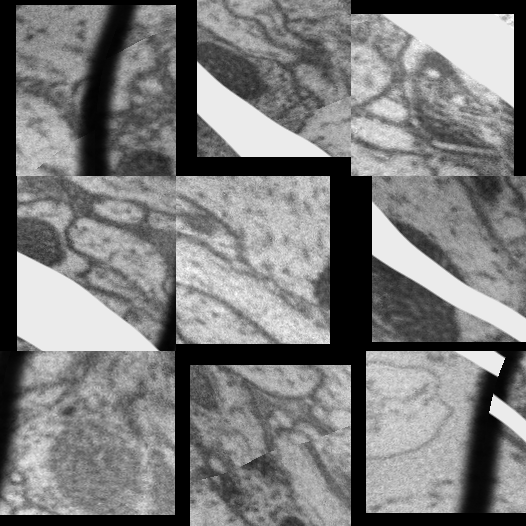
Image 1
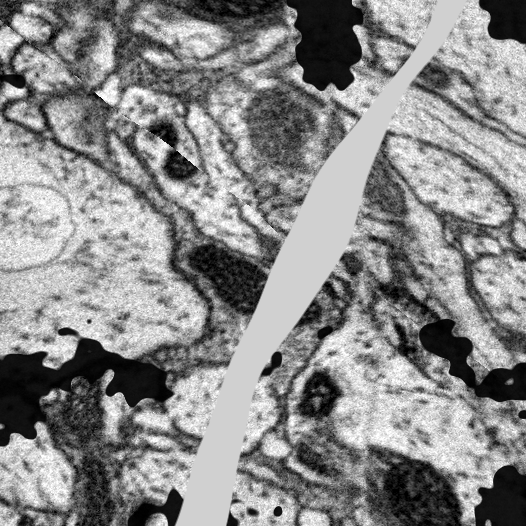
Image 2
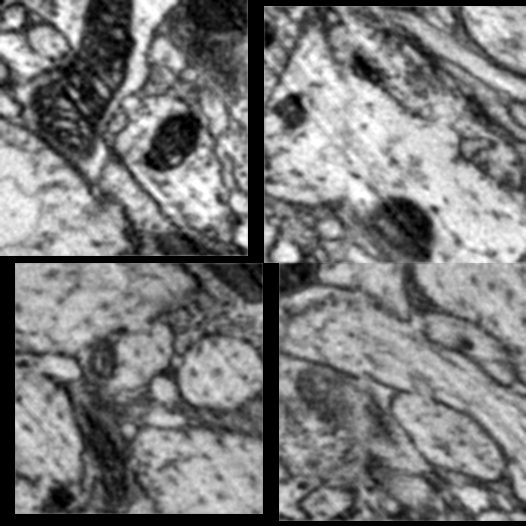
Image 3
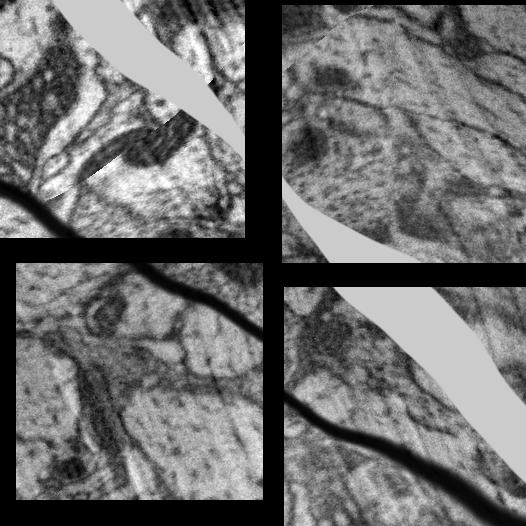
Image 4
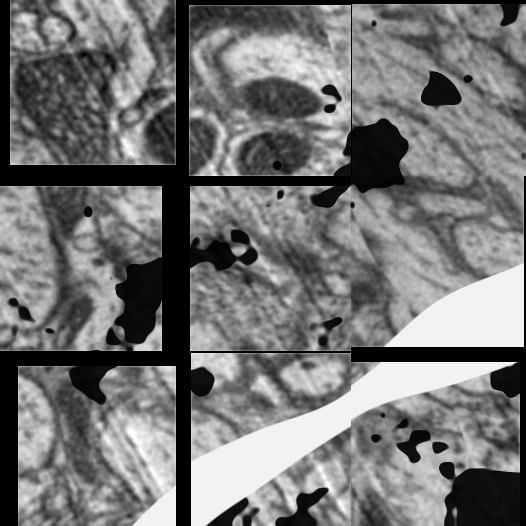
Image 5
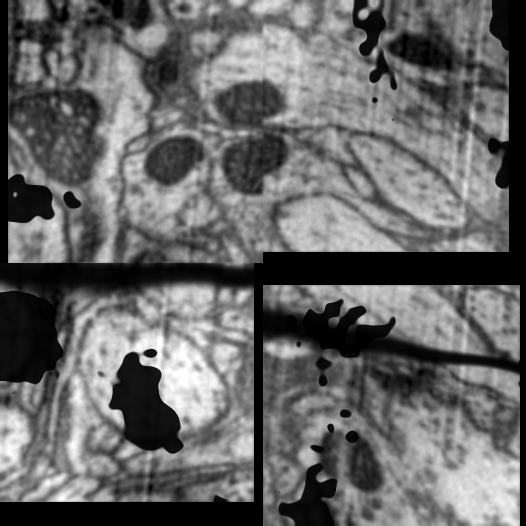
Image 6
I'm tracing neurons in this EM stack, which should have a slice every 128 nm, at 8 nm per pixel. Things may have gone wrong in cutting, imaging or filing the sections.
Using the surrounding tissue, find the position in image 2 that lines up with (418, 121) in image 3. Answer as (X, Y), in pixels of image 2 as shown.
(447, 393)

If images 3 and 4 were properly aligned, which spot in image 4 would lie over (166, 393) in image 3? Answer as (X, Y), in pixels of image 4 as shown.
(174, 370)

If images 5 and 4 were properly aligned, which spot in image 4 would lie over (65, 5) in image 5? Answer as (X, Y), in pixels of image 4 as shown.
(3, 44)

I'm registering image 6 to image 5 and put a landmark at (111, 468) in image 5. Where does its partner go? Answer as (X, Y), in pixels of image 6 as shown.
(99, 411)

